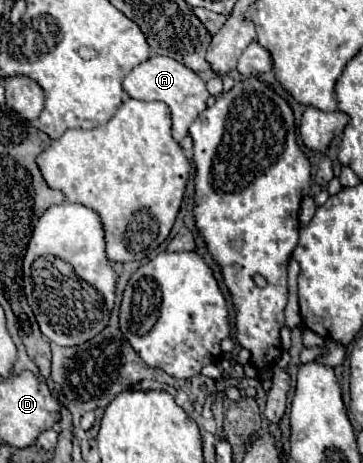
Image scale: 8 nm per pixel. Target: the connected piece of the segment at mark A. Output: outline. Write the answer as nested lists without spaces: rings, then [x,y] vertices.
[[[151,55],[147,61],[137,65],[135,69],[131,69],[123,81],[123,91],[133,99],[167,103],[171,109],[173,139],[175,141],[181,141],[183,137],[187,137],[189,125],[197,119],[199,113],[205,111],[205,107],[207,107],[205,103],[209,99],[209,91],[205,89],[203,79],[195,71],[191,71],[185,65],[177,63],[175,59],[163,57],[163,55]]]

